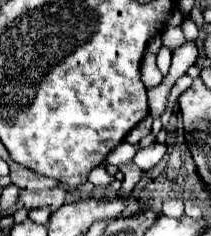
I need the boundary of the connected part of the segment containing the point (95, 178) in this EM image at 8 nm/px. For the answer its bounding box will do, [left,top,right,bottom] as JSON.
[88,165,115,187]

